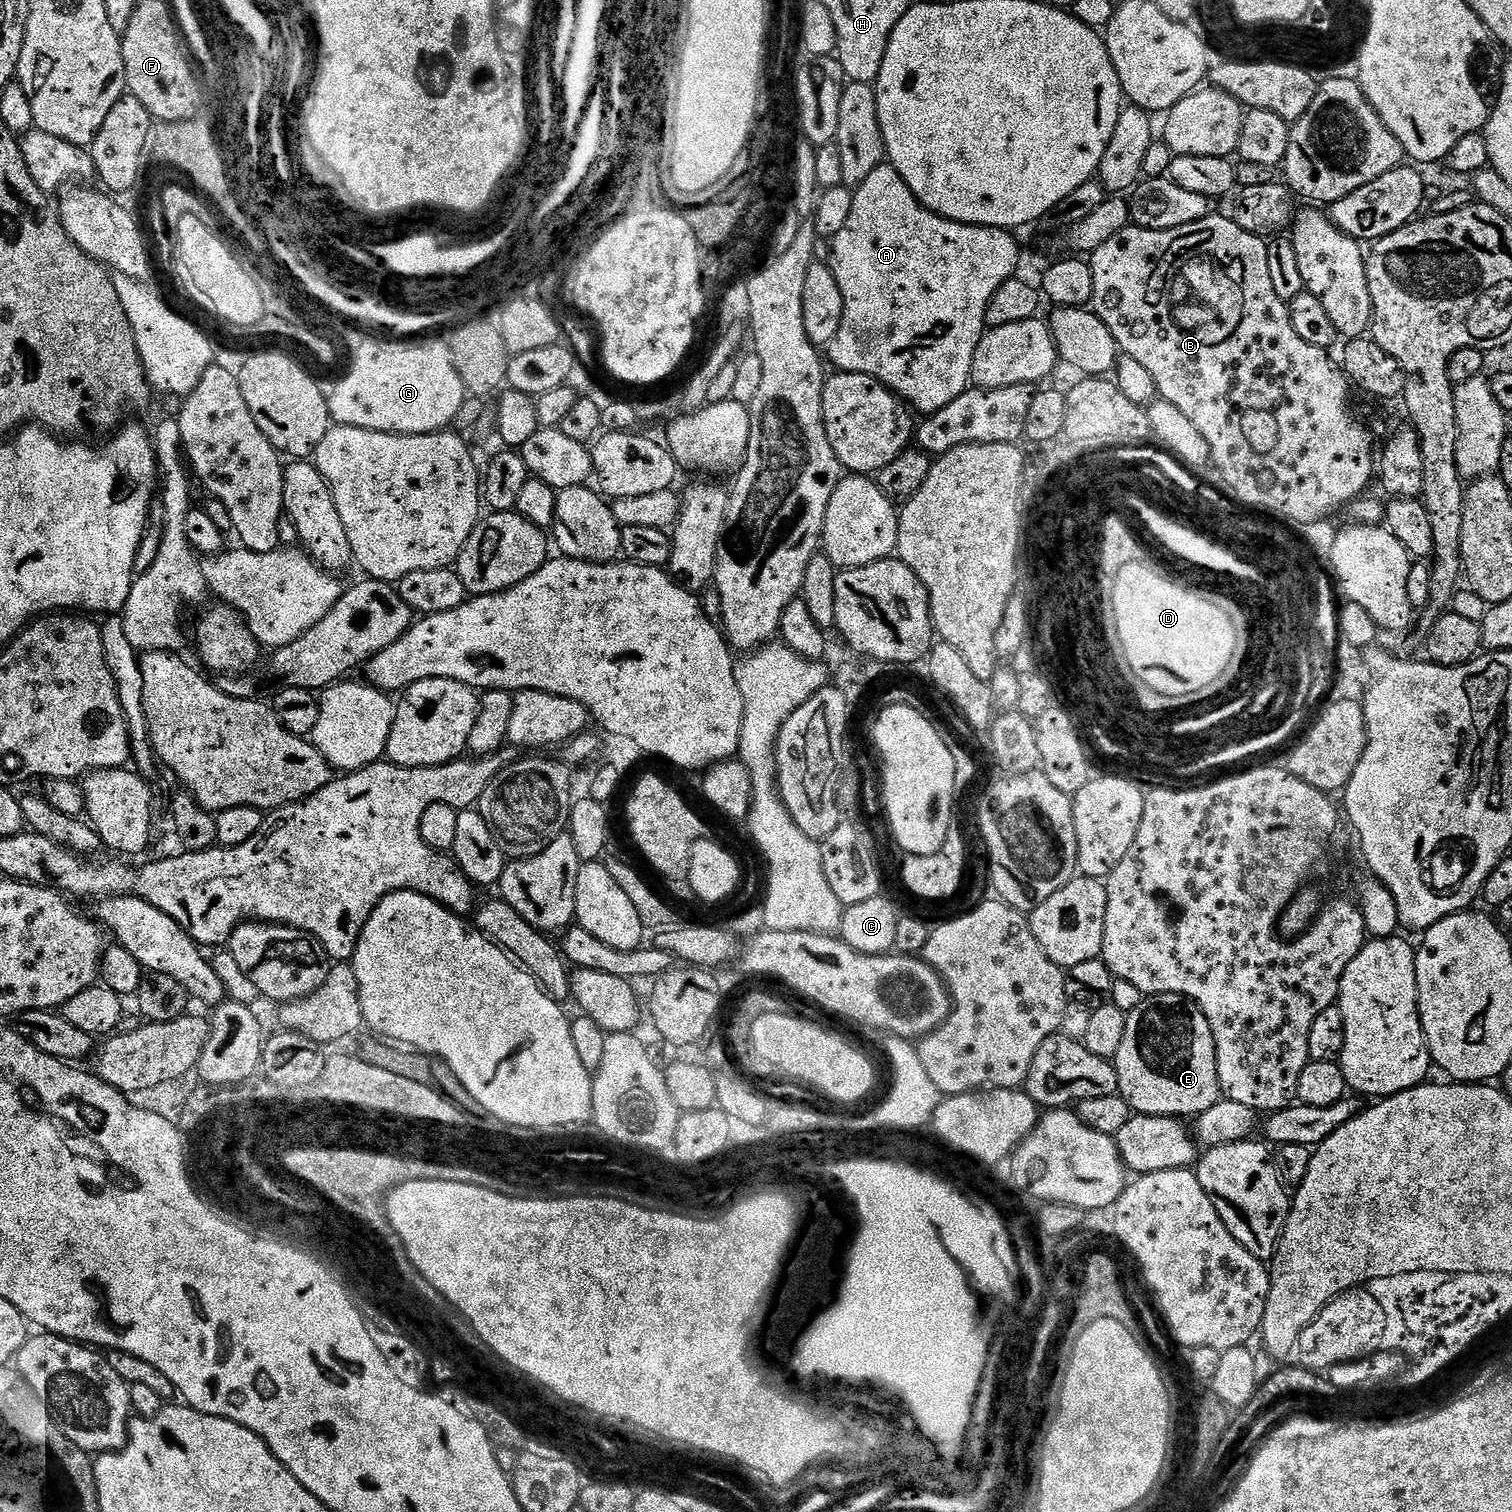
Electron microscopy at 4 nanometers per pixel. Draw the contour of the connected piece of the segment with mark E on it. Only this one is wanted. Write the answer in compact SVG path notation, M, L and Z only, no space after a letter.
M1149 996L1129 1012L1126 1035L1122 1037L1122 1047L1118 1050L1114 1063L1118 1070L1119 1095L1132 1107L1133 1113L1142 1116L1195 1118L1210 1110L1210 1106L1214 1106L1222 1098L1210 1022L1206 1022L1206 1014L1202 1014L1199 1006L1185 996Z

